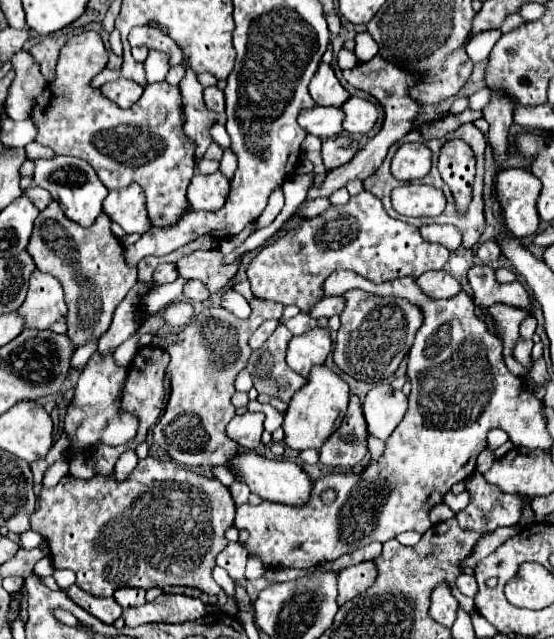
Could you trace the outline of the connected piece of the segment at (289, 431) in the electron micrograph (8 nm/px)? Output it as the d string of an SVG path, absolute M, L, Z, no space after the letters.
M325 364L313 368L305 386L299 392L295 392L285 412L283 430L287 446L293 450L305 450L305 448L319 450L323 440L327 440L335 432L335 424L339 424L339 420L345 416L347 402L349 402L347 382L341 376L337 376L333 370L329 370Z

